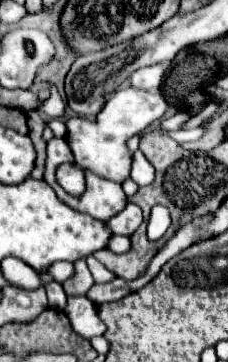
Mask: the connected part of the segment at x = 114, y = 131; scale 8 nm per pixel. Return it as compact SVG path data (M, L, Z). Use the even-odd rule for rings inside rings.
M119 89L115 91L95 121L89 121L85 117L73 117L67 119L67 141L71 145L75 165L79 169L87 169L95 175L101 175L105 179L113 179L117 183L123 183L123 179L129 177L131 171L131 153L127 151L127 139L147 129L151 123L159 121L167 111L171 103L165 99L161 91L145 91L145 89Z

